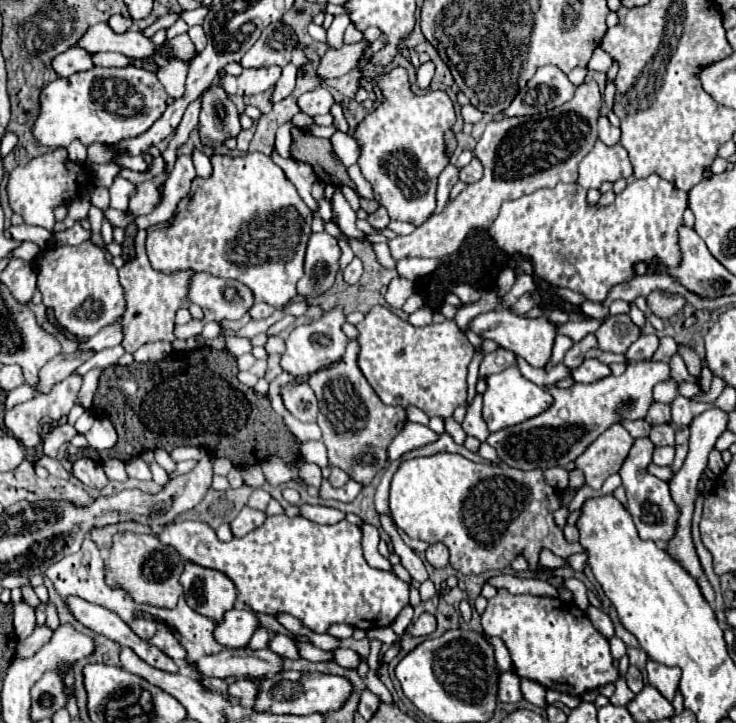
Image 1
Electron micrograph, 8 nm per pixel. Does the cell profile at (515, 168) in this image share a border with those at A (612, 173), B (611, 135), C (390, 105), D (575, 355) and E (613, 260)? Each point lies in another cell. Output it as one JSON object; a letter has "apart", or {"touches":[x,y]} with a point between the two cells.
{"A":{"touches":[582,159]},"B":{"touches":[597,127]},"C":{"touches":[426,220]},"D":"apart","E":{"touches":[528,194]}}

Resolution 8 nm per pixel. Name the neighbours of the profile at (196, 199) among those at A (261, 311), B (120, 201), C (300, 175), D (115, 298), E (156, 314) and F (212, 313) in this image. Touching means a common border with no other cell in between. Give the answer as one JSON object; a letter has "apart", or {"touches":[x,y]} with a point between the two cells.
{"A":{"touches":[266,303]},"B":"apart","C":{"touches":[290,181]},"D":"apart","E":{"touches":[154,268]},"F":{"touches":[229,279]}}

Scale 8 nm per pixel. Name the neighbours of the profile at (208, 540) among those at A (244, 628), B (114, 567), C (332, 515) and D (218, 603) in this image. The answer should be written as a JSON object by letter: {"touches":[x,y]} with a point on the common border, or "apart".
{"A":{"touches":[249,608]},"B":{"touches":[171,546]},"C":{"touches":[320,523]},"D":{"touches":[218,571]}}

